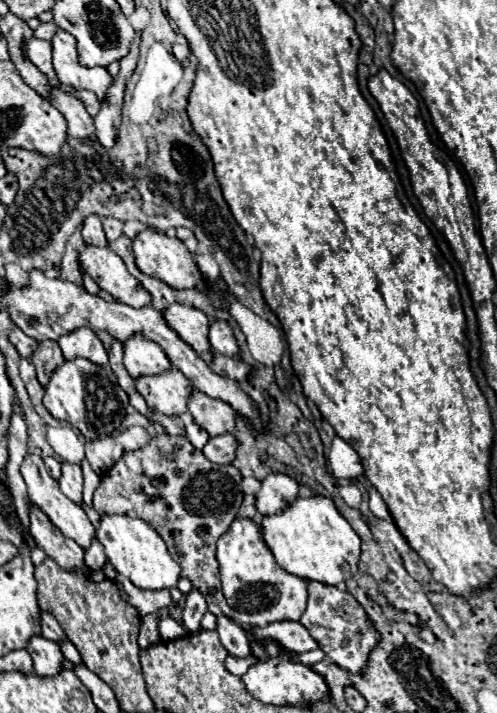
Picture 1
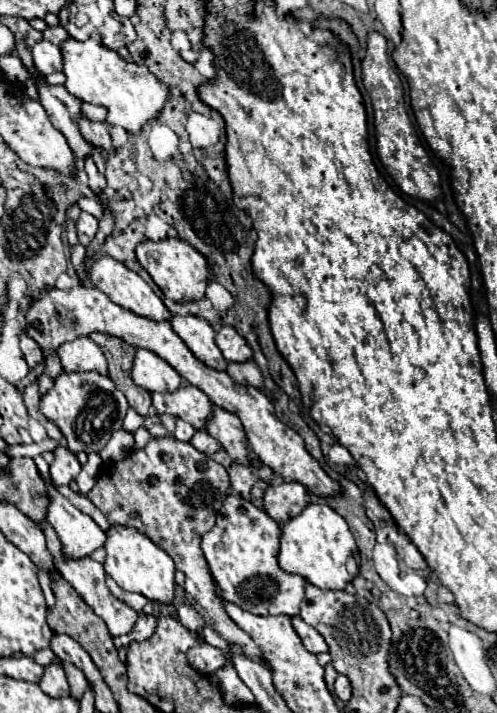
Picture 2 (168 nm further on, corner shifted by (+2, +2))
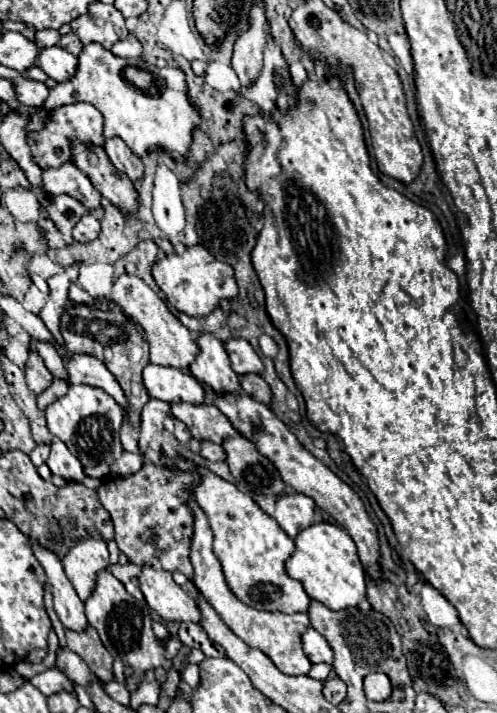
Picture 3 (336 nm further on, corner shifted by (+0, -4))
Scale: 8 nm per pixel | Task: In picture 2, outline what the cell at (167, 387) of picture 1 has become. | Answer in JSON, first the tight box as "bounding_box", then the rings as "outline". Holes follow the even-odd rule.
{"bounding_box":[152,384,214,430],"outline":[[[184,384],[178,392],[172,394],[154,392],[152,406],[158,410],[158,414],[178,416],[188,424],[192,424],[196,430],[206,428],[214,412],[210,398],[192,384]]]}

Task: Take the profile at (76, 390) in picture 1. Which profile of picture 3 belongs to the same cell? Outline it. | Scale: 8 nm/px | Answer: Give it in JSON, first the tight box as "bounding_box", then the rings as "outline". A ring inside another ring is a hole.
{"bounding_box":[46,386,124,466],"outline":[[[70,386],[70,390],[46,408],[48,430],[58,436],[68,450],[84,464],[96,466],[100,462],[112,464],[122,454],[120,426],[124,420],[124,408],[102,388],[94,386]]]}

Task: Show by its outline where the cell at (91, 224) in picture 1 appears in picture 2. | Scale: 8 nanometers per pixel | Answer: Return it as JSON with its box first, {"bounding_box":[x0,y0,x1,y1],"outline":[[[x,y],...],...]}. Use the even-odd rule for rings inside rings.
{"bounding_box":[78,212,98,244],"outline":[[[80,212],[80,218],[78,218],[78,240],[80,240],[80,244],[88,244],[94,236],[96,236],[96,232],[98,232],[98,220],[94,218],[94,216],[90,216],[90,214],[86,214],[86,212]]]}

